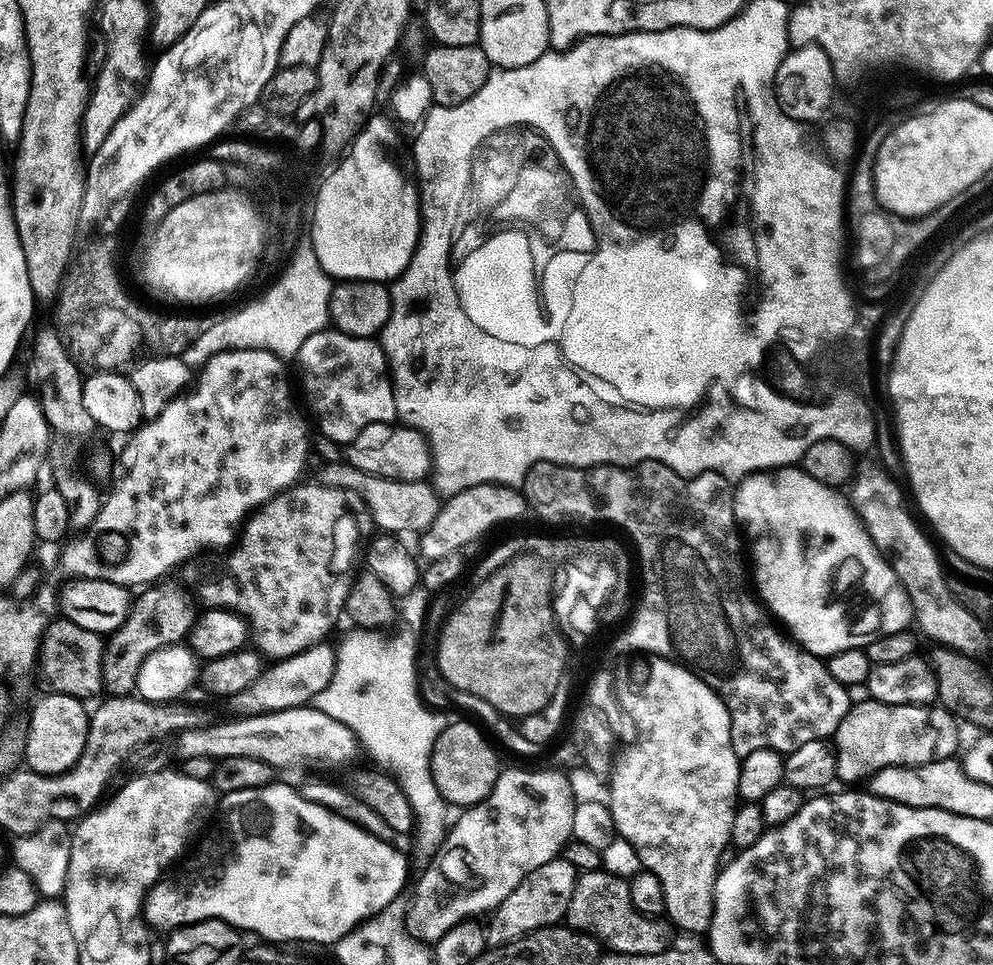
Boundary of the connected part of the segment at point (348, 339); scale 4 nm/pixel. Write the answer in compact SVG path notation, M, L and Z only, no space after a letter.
M325 330L323 332L315 332L315 334L312 335L310 338L306 338L306 342L302 342L302 346L300 347L300 349L296 351L296 354L294 357L294 363L296 363L298 367L300 367L300 384L302 387L304 387L304 400L306 403L308 403L308 408L309 408L309 409L307 408L307 411L310 413L310 416L311 416L310 411L312 411L313 417L311 416L311 419L314 421L314 424L315 424L314 419L316 419L316 424L318 427L320 427L320 428L317 428L319 435L325 436L326 438L330 438L332 441L334 441L334 443L338 445L346 446L349 443L349 441L356 438L362 430L366 430L366 426L370 426L371 424L391 424L393 423L393 421L396 420L396 407L394 406L394 392L392 390L392 381L388 375L388 359L385 358L384 351L380 349L380 345L379 343L377 343L375 339L369 338L367 336L347 336L345 332L338 332L335 330Z

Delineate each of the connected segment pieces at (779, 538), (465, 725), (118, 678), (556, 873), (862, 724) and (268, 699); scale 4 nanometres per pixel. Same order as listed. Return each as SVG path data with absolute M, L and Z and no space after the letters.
M789 466L771 470L757 470L751 476L745 476L743 480L735 485L732 501L734 502L737 525L746 533L747 539L748 536L752 539L750 576L754 581L755 595L762 601L763 607L783 625L787 635L807 652L821 658L831 658L842 650L864 649L867 644L874 642L874 638L885 636L886 634L898 634L898 630L908 628L913 623L912 603L898 578L898 574L894 574L892 565L889 564L884 553L876 549L876 543L870 538L867 530L864 529L864 524L860 521L859 516L856 515L855 507L853 507L849 497L843 491L818 482L818 478L810 478L810 474L806 474L803 468L799 466Z
M466 720L451 721L435 740L431 754L431 776L445 803L450 806L472 807L484 800L502 771L502 764L499 764L498 756L492 748L493 743L479 730Z
M162 586L145 587L141 591L144 593L131 601L125 621L118 626L116 632L107 637L102 658L102 682L104 684L102 688L108 696L133 695L136 691L138 666L142 666L142 662L154 650L165 648L168 644L181 643L196 621L197 605L189 599L183 587L182 589L160 587Z
M557 858L538 866L538 870L526 874L526 878L510 890L506 899L491 913L492 922L487 923L489 945L509 944L539 928L559 925L567 917L570 898L574 898L578 868L564 859Z
M867 700L866 702L858 702L849 707L846 718L842 718L842 722L838 726L834 737L834 747L836 749L836 780L842 782L845 780L845 785L852 786L855 780L863 781L865 778L871 778L878 770L889 768L890 765L906 766L907 768L917 768L920 764L929 764L935 760L947 760L955 757L956 747L960 744L960 728L957 717L948 712L947 709L941 706L929 706L926 704L887 704L886 702L878 702L877 700Z
M321 642L294 654L285 660L277 660L269 663L250 682L250 686L244 687L238 694L227 697L226 704L233 717L257 716L267 712L278 710L290 710L291 708L303 708L311 705L316 695L326 688L334 672L336 665L336 652L333 645Z

